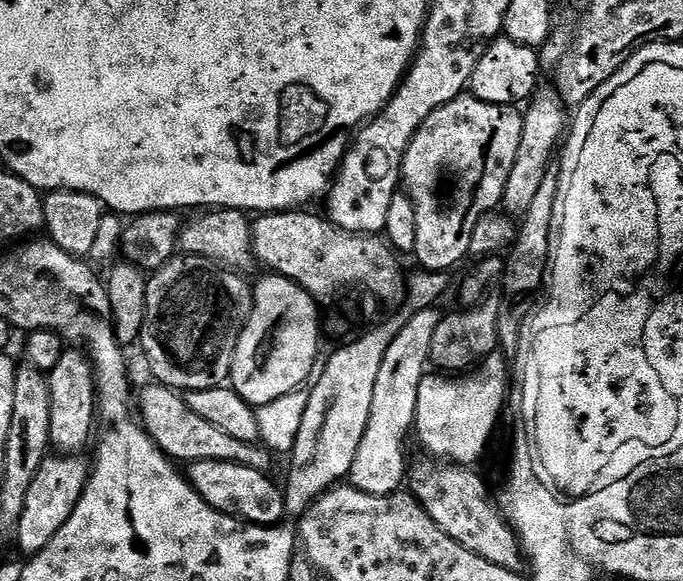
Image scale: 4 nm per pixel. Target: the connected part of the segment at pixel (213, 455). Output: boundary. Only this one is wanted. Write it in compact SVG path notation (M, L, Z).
M148 382L144 389L138 392L138 419L143 424L144 429L148 432L148 437L168 455L168 459L173 462L181 462L185 465L194 462L234 462L242 466L250 466L251 468L259 468L268 470L274 459L273 453L265 448L263 443L257 442L238 442L238 438L230 438L230 434L218 430L218 426L213 426L210 422L205 422L198 414L194 414L194 410L190 410L190 406L186 406L184 396L175 388L167 388L165 384L157 384Z

